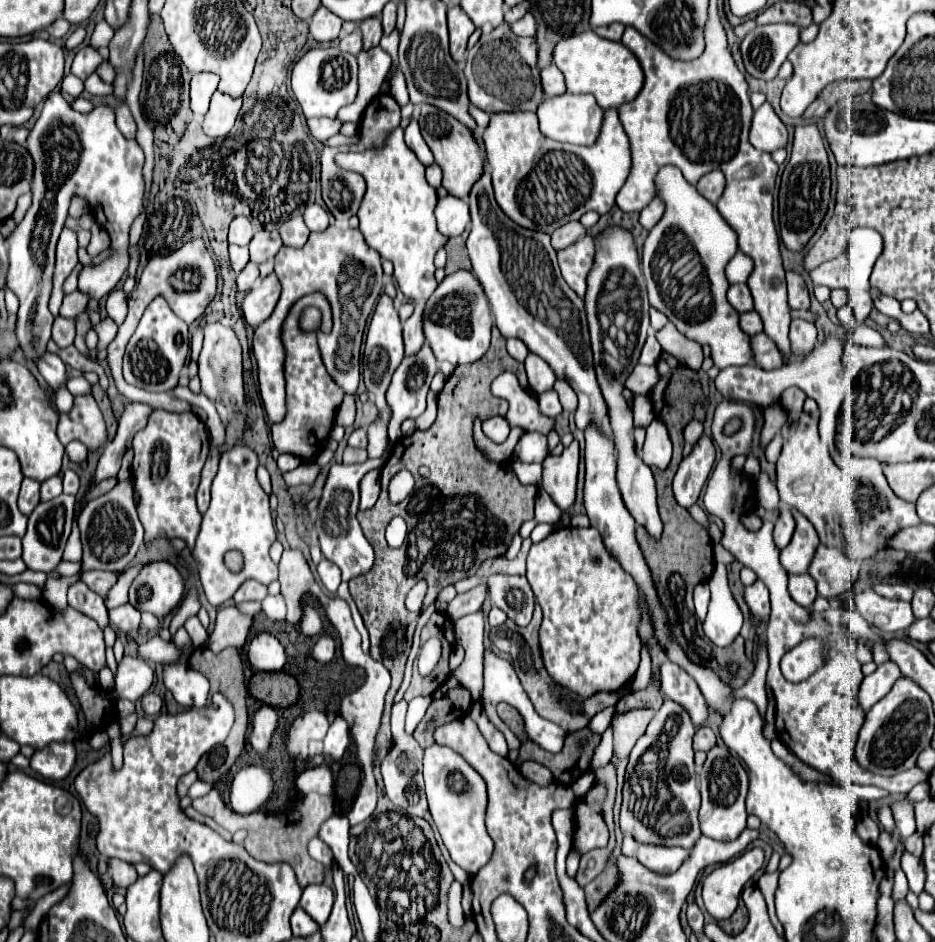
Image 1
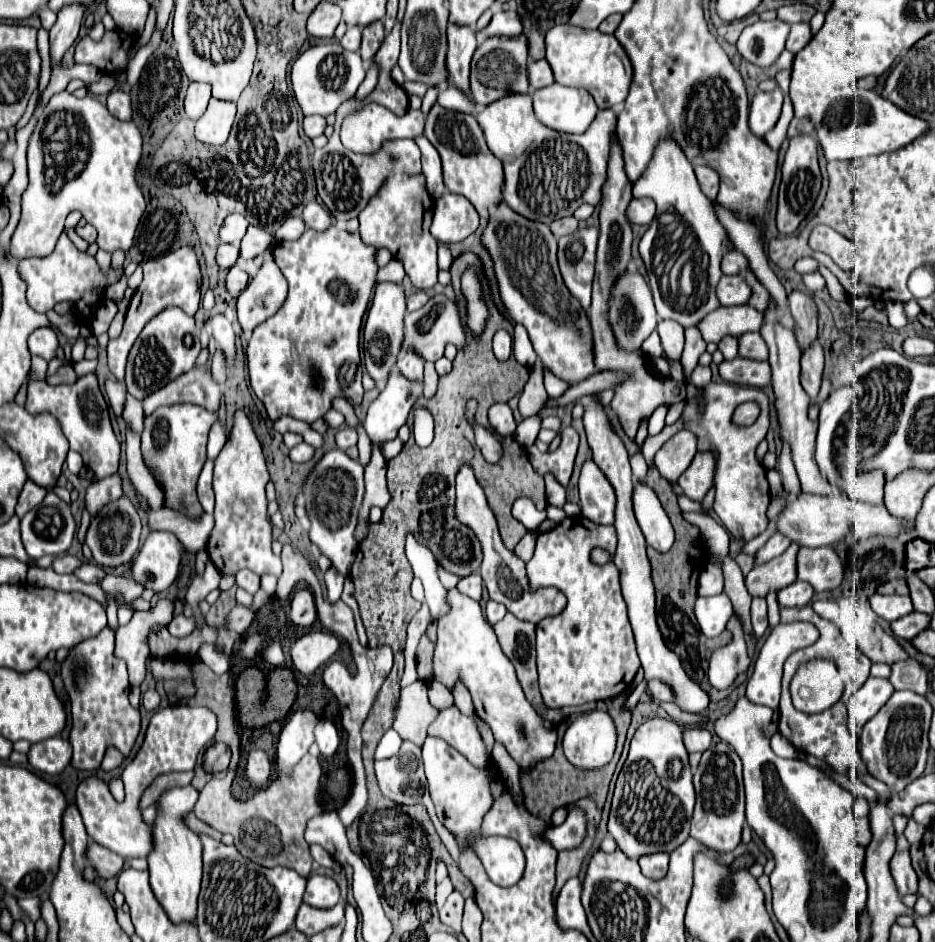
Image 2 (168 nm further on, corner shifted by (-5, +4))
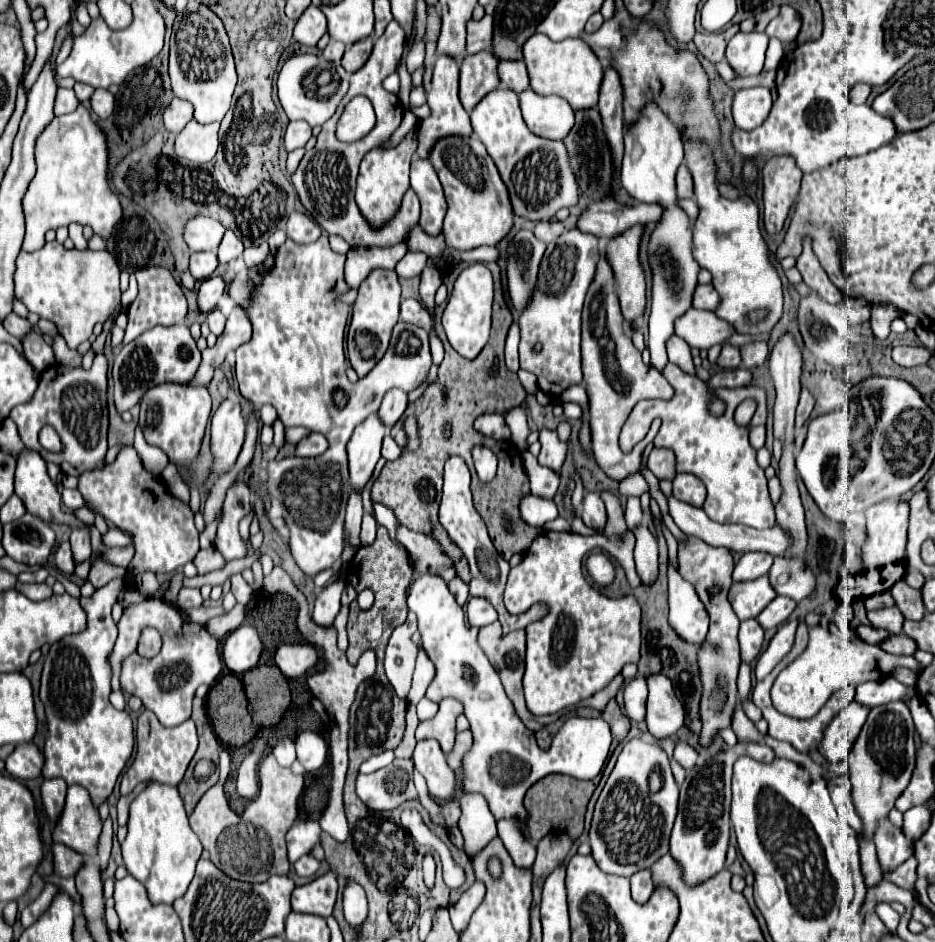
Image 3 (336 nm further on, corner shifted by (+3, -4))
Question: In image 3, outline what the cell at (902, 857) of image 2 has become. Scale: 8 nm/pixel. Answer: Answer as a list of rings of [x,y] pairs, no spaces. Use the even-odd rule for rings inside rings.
[[[888,819],[880,823],[880,829],[874,835],[874,845],[878,851],[878,863],[880,863],[882,875],[890,873],[908,857],[912,857],[912,843],[906,841],[902,831],[892,827]]]

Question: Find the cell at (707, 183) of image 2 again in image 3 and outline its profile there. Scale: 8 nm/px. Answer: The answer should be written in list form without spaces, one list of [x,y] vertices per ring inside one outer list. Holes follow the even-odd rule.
[[[682,163],[676,175],[676,187],[678,187],[678,197],[682,199],[694,199],[694,183],[688,167]]]

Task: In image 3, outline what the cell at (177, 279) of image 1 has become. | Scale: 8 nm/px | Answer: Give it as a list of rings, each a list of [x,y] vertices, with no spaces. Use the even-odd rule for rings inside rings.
[[[164,267],[140,269],[136,273],[136,279],[138,279],[138,297],[128,307],[128,325],[126,325],[126,335],[124,335],[122,345],[134,341],[138,335],[142,335],[144,331],[156,327],[156,325],[184,323],[184,317],[188,313],[188,301],[182,293],[180,283],[170,273],[170,269],[164,269]]]

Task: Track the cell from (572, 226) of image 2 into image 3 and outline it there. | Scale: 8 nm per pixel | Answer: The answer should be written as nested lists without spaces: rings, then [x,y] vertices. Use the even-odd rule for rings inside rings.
[[[544,221],[544,223],[536,223],[536,229],[534,229],[534,235],[536,239],[544,241],[544,243],[552,243],[556,241],[560,235],[564,233],[564,225],[560,221]]]

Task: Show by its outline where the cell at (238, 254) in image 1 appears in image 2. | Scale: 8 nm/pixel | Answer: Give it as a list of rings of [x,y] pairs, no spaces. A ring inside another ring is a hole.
[[[220,243],[220,245],[218,245],[216,263],[218,263],[220,269],[230,269],[236,259],[238,259],[238,247],[228,245],[228,243]]]

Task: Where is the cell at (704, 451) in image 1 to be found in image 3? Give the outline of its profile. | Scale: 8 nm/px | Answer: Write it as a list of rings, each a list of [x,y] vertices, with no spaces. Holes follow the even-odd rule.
[[[678,473],[674,479],[674,497],[678,501],[690,503],[694,507],[702,507],[706,499],[704,483],[692,473]]]

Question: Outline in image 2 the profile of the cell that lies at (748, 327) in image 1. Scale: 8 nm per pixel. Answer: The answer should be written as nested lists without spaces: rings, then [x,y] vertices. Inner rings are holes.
[[[750,305],[718,307],[704,317],[696,327],[700,329],[706,343],[720,343],[724,335],[744,335],[748,331],[760,331],[764,315]]]

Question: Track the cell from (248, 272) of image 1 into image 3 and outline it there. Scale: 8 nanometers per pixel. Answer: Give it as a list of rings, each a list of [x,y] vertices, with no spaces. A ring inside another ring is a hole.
[[[210,277],[198,287],[198,307],[202,313],[210,313],[222,295],[226,293],[226,281],[222,277]]]

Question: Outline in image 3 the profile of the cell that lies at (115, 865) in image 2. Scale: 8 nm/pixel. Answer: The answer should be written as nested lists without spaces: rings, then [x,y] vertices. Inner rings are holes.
[[[54,845],[54,875],[58,877],[76,877],[84,865],[84,855],[72,851],[64,845]]]

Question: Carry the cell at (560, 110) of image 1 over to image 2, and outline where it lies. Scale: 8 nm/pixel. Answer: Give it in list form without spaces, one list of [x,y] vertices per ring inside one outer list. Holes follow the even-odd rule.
[[[552,83],[534,95],[534,113],[540,123],[562,133],[582,133],[594,121],[598,107],[584,89]]]

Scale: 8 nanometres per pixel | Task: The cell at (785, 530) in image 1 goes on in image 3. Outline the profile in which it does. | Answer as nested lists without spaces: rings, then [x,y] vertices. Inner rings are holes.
[[[744,553],[742,559],[736,563],[732,579],[734,581],[750,581],[760,575],[766,575],[774,563],[770,553]]]

